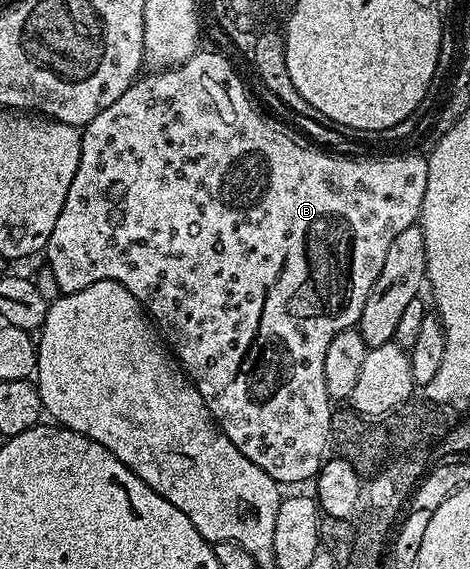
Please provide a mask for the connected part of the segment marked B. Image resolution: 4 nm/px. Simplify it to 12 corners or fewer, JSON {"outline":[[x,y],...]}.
{"outline":[[195,52],[81,130],[44,258],[142,305],[240,455],[330,437],[428,163]]}

